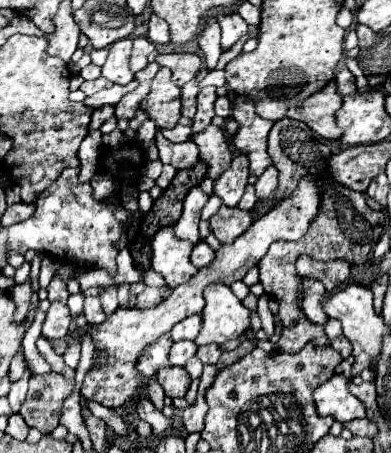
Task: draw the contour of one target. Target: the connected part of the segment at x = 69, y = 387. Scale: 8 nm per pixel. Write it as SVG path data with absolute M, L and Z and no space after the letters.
M60 373L32 375L28 397L20 407L28 427L36 427L40 433L50 433L60 423L62 401L74 391L74 379L66 379Z

